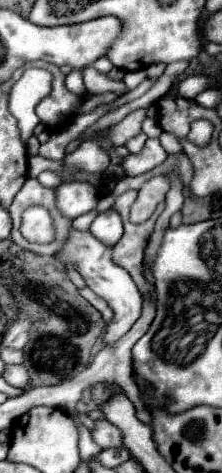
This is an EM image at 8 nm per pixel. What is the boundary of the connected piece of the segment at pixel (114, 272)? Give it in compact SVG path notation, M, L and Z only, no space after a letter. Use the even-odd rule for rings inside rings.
M71 229L69 233L69 239L65 243L65 249L61 251L61 261L63 265L75 261L77 265L77 271L81 273L85 285L97 293L101 299L107 301L107 305L111 307L113 311L113 319L107 323L105 327L105 335L103 335L103 343L105 345L113 345L115 341L119 341L131 327L133 323L139 319L141 315L141 305L143 305L143 299L141 299L141 293L137 289L137 285L133 283L131 275L117 267L111 259L111 247L103 245L99 239L95 239L89 231L77 231L77 229Z

